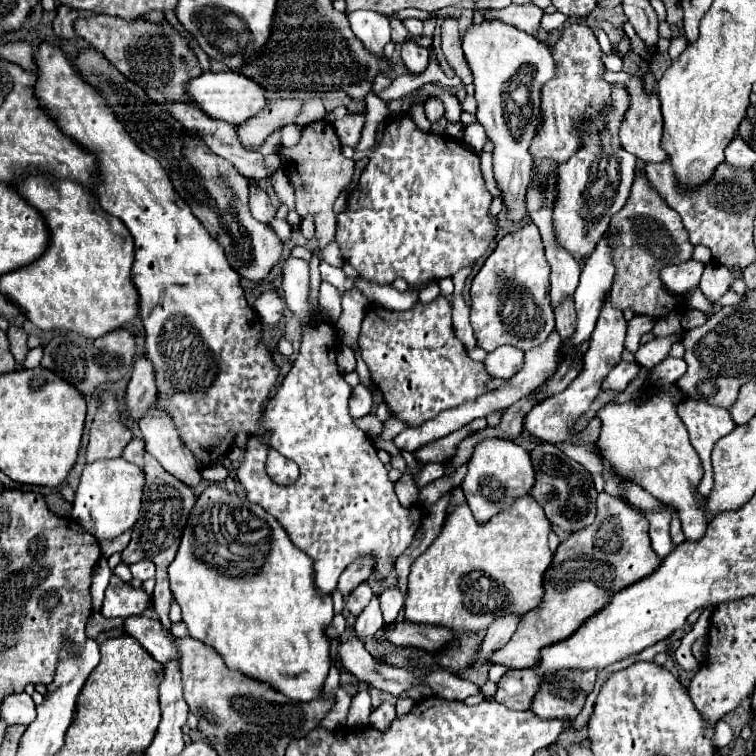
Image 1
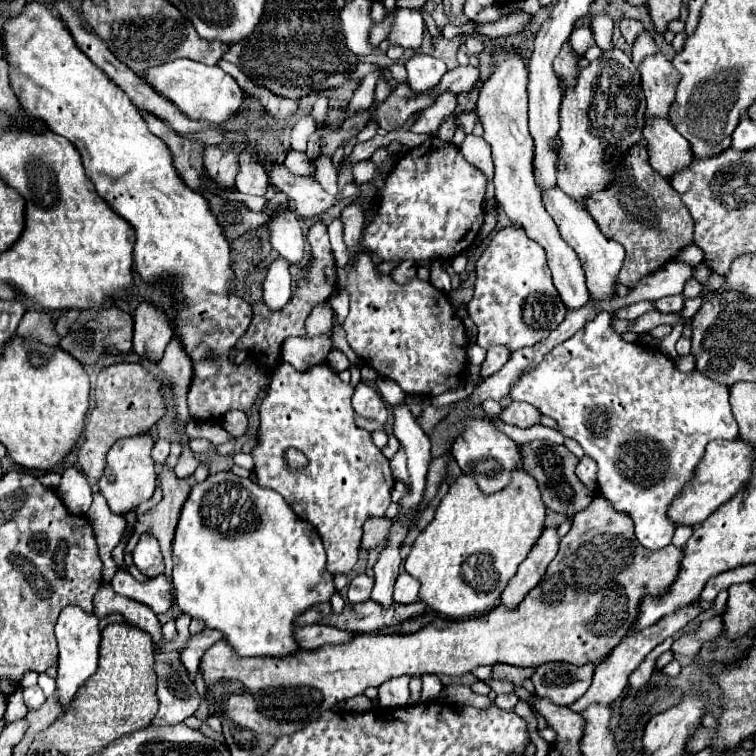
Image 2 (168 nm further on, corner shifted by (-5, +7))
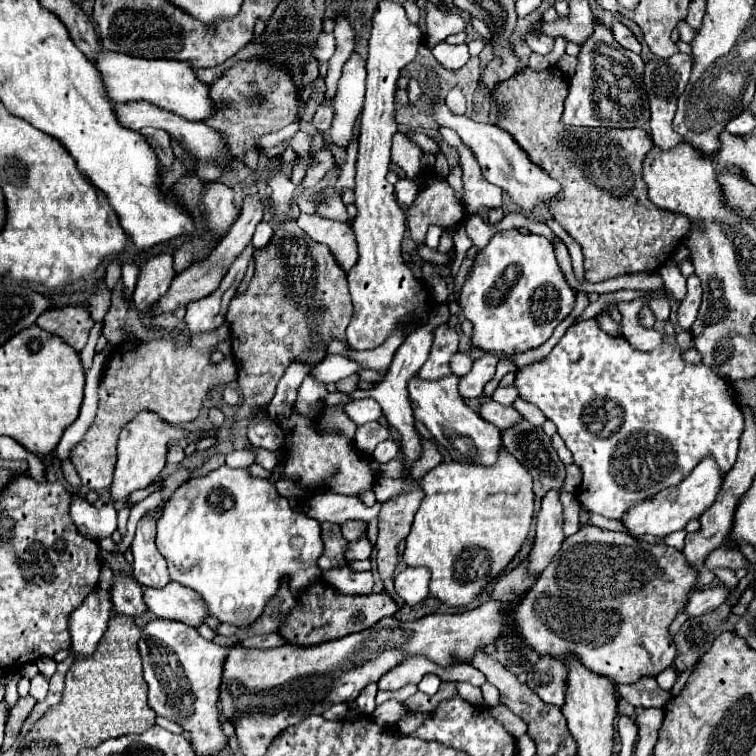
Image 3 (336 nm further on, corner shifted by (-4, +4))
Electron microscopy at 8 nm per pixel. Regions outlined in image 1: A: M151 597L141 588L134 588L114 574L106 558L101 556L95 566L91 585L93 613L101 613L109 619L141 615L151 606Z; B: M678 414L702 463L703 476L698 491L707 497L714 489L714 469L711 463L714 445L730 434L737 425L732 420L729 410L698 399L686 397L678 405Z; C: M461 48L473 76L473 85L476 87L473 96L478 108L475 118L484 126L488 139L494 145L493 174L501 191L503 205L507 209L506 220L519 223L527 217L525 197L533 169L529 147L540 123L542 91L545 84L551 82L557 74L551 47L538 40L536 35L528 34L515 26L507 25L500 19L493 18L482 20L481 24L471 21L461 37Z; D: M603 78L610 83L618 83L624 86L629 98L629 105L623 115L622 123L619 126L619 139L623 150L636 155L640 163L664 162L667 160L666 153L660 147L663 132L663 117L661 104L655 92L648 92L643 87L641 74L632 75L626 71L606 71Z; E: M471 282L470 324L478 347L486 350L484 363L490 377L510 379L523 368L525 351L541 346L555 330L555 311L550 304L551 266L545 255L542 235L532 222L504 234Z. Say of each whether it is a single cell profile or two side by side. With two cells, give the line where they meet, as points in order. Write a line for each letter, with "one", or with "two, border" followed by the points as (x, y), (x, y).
A: two, border (113, 573), (109, 577), (104, 590), (101, 612)
B: one
C: one
D: one
E: two, border (524, 351), (514, 345), (505, 344), (499, 345), (487, 353)

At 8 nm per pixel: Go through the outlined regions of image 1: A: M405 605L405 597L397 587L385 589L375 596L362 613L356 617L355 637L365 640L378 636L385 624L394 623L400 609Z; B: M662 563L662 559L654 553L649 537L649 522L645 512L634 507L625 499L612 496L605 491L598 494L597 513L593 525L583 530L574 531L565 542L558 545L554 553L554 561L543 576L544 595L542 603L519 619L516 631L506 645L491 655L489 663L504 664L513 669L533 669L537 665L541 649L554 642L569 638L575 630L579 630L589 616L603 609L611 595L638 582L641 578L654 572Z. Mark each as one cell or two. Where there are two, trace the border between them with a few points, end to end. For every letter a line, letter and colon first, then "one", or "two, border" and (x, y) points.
A: two, border (377, 596), (381, 618), (385, 623)
B: one

